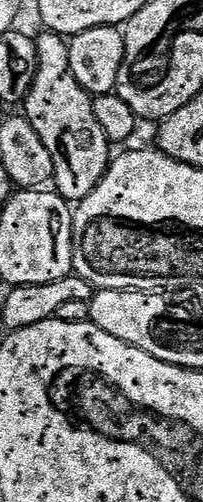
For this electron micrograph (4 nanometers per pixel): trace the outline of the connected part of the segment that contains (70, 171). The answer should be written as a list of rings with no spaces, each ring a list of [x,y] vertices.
[[[44,31],[42,35],[35,40],[39,65],[33,86],[27,91],[25,115],[41,142],[45,142],[49,158],[53,158],[54,191],[68,202],[78,202],[93,194],[106,174],[113,159],[113,145],[101,130],[97,114],[93,114],[93,97],[73,78],[68,41],[56,32]]]

